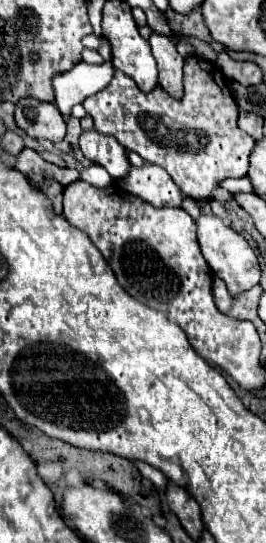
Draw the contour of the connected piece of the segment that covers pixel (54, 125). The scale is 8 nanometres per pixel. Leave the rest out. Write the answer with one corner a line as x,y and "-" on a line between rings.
24,98
16,102
16,124
32,138
44,138
60,142
66,134
64,116
52,102
38,102
36,98

